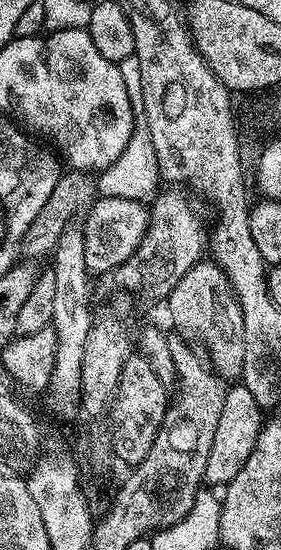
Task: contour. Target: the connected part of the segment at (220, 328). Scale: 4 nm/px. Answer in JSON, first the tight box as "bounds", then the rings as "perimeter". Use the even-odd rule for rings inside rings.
{"bounds":[166,259,246,382],"perimeter":[[[201,259],[184,275],[168,295],[166,307],[176,319],[175,331],[192,342],[208,344],[206,356],[216,373],[226,382],[236,382],[244,375],[246,334],[240,303],[232,295],[228,276],[211,259]]]}

